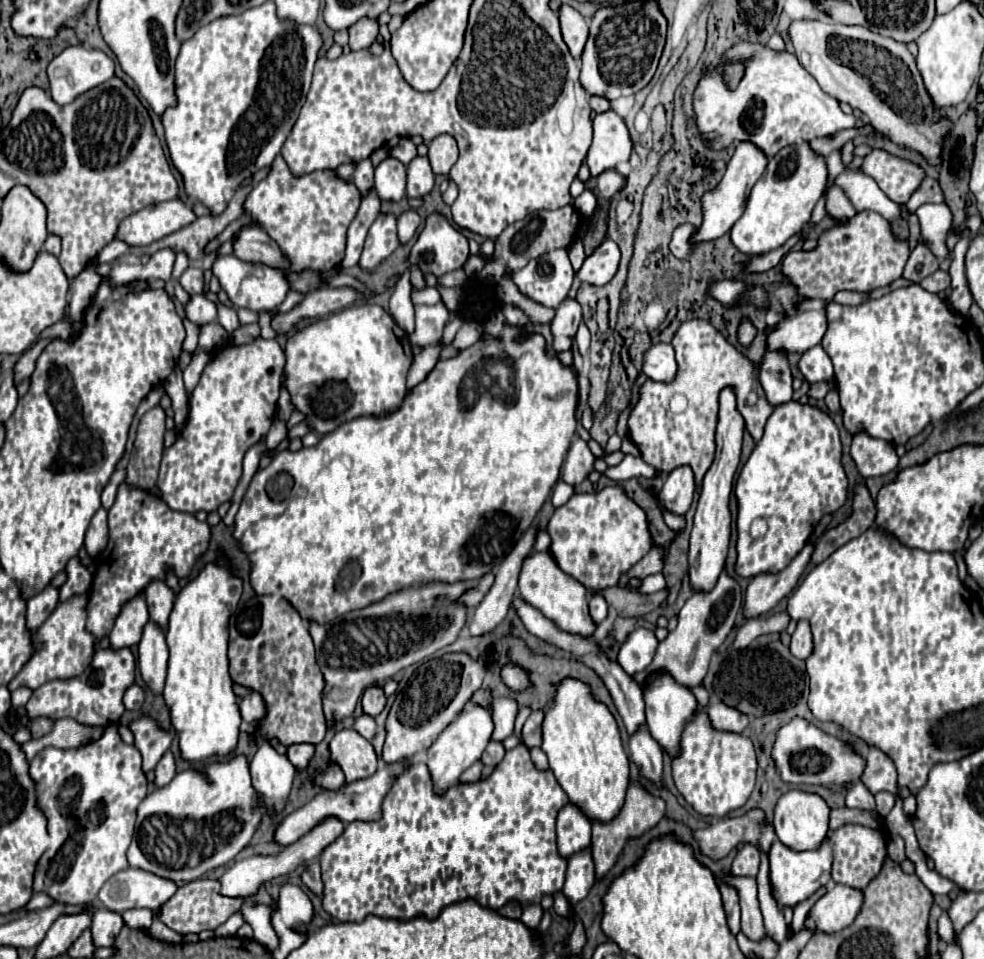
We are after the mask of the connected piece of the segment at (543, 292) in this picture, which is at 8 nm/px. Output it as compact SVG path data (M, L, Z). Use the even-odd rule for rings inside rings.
M551 250L549 254L531 260L523 270L517 270L511 278L517 288L545 306L557 308L569 294L573 284L573 266L567 250Z

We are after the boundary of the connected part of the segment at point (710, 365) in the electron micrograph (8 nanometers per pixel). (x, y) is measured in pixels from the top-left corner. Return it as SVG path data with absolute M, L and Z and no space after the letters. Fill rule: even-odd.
M705 320L685 322L673 338L675 356L679 362L679 374L675 382L651 382L647 380L641 386L641 398L635 404L629 418L629 436L643 454L643 460L661 472L671 472L677 466L689 464L695 472L697 484L701 484L703 474L713 462L715 456L715 426L717 426L717 398L723 386L735 386L737 406L745 418L745 426L751 432L753 440L761 440L767 418L773 412L773 406L765 400L763 392L755 386L759 384L757 368L741 356L741 352L731 346L719 330L715 330ZM675 394L687 398L685 412L675 414L669 406Z

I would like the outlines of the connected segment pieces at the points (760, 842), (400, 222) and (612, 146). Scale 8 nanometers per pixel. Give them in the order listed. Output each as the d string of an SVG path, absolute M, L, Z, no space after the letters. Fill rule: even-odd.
M753 808L743 816L721 818L703 830L695 830L695 838L699 840L703 854L715 860L727 856L741 842L753 844L761 852L769 854L775 838L775 828L767 822L761 808Z
M407 210L403 212L399 218L397 218L397 230L399 230L399 240L405 244L419 228L421 224L421 218L415 210Z
M613 110L599 112L593 120L593 144L587 154L587 166L591 176L599 176L605 170L615 168L619 162L629 160L631 140L627 126Z

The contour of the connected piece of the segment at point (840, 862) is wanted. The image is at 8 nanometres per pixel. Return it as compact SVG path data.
M847 824L841 826L839 830L829 830L829 840L833 844L833 870L831 870L831 878L837 884L847 884L853 888L863 890L867 886L867 882L871 882L871 878L875 878L875 874L879 874L883 858L885 858L885 838L879 830L871 830L859 824Z

